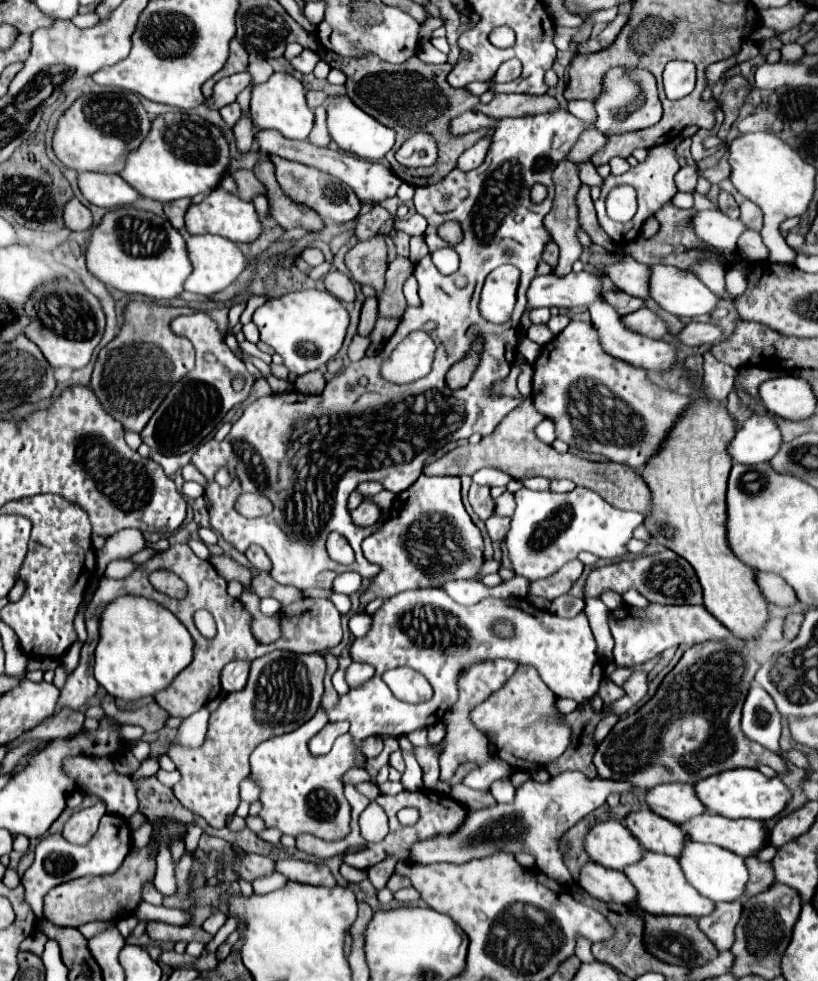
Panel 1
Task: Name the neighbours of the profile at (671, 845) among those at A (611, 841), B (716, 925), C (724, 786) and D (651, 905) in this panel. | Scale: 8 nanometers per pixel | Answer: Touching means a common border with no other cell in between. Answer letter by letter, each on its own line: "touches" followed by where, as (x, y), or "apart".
A: touches (633, 836)
B: apart
C: apart
D: touches (660, 852)

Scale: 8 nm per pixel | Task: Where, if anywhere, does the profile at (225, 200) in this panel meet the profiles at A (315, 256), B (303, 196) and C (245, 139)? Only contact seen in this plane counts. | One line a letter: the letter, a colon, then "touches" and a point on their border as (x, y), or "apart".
A: apart
B: apart
C: apart

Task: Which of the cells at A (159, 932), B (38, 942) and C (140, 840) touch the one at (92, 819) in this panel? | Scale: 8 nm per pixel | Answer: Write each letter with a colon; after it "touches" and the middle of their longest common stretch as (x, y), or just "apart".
A: apart
B: apart
C: apart

